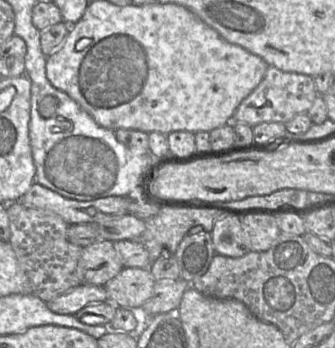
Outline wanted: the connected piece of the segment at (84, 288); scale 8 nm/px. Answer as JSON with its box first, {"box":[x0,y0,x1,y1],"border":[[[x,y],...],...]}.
{"box":[48,283,108,315],"border":[[[82,283],[51,301],[48,308],[57,314],[75,315],[88,304],[107,302],[108,296],[104,286]]]}

